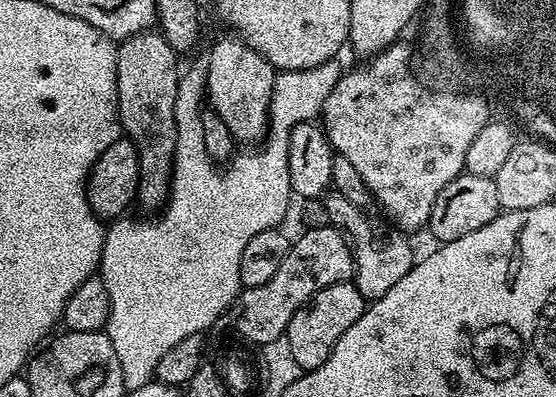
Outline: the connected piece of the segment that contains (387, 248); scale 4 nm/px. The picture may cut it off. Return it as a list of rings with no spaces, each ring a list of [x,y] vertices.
[[[329,189],[322,198],[324,213],[327,224],[337,228],[345,237],[352,250],[352,258],[356,261],[356,271],[354,274],[354,284],[362,294],[365,302],[377,301],[402,275],[406,275],[412,270],[414,256],[412,257],[412,245],[407,241],[405,234],[400,231],[392,231],[387,237],[384,233],[379,233],[374,226],[368,222],[368,213],[363,209],[354,207],[350,199],[345,199],[337,189]]]

